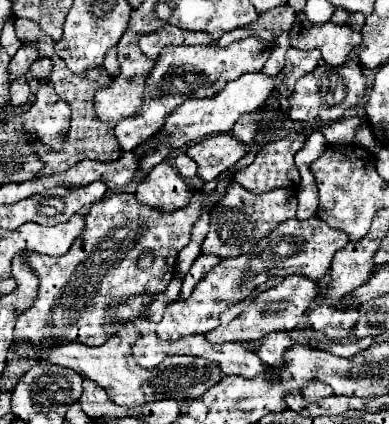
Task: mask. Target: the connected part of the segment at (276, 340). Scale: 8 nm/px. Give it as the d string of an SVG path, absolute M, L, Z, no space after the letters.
M272 332L264 336L264 340L254 340L254 342L244 342L244 346L256 344L252 350L254 354L260 356L260 360L268 366L280 366L284 364L284 352L290 348L290 338L288 332Z

